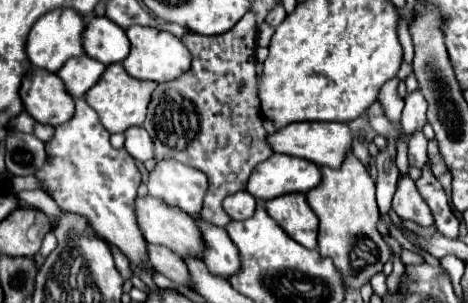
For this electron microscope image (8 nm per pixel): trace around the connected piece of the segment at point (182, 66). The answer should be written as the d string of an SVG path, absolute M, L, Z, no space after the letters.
M130 26L126 30L126 34L128 34L132 48L130 48L128 58L122 64L130 76L134 76L138 80L170 82L170 80L182 76L190 68L190 62L192 62L190 50L174 34L160 30L160 28L152 28L152 26Z

